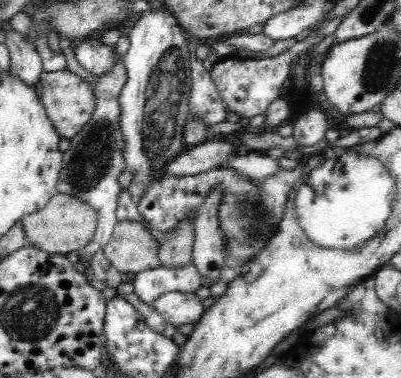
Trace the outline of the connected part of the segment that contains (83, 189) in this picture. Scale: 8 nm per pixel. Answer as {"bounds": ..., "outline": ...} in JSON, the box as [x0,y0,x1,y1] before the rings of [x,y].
{"bounds":[57,56,126,261],"outline":[[[122,56],[115,57],[115,65],[111,71],[103,76],[95,78],[95,87],[92,92],[95,94],[96,108],[91,121],[84,129],[71,140],[71,148],[64,153],[63,168],[60,169],[57,192],[79,198],[81,202],[87,203],[98,216],[96,217],[96,230],[92,240],[83,249],[85,260],[91,261],[103,250],[111,239],[111,233],[116,225],[115,208],[117,198],[122,188],[117,182],[119,173],[126,168],[124,165],[124,137],[120,129],[119,91],[125,85],[125,66]]]}

